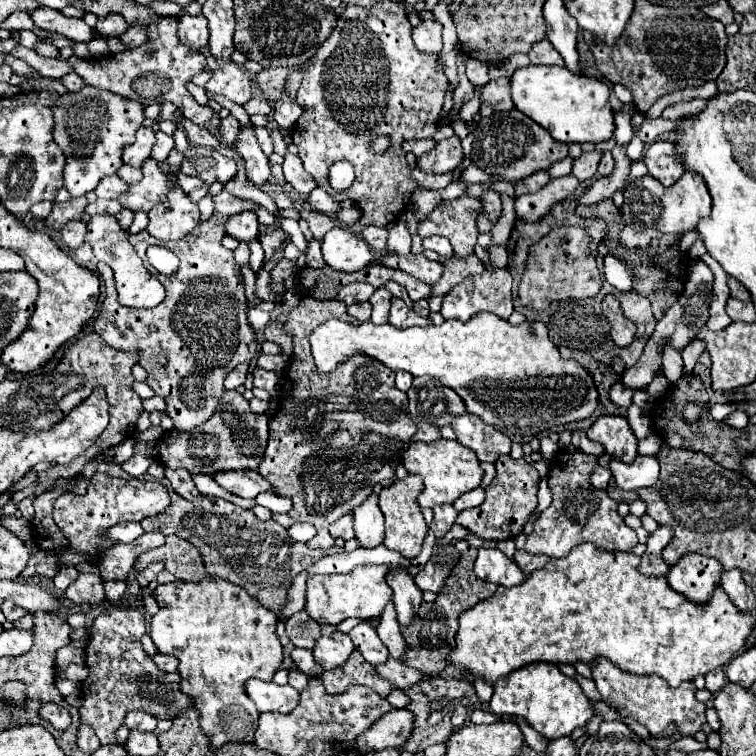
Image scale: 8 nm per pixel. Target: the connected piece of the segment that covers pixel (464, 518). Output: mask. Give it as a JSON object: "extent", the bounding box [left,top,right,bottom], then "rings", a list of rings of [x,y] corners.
{"extent":[456,456,540,540],"rings":[[[500,456],[494,462],[494,466],[496,466],[496,476],[490,482],[490,486],[486,486],[486,500],[476,508],[462,510],[456,518],[456,522],[478,538],[510,540],[522,532],[524,524],[528,522],[528,516],[536,508],[536,492],[538,492],[540,476],[538,476],[536,468],[530,462],[526,462],[524,458],[514,460],[510,456]]]}

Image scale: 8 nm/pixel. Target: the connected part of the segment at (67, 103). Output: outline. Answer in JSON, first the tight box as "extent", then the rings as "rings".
{"extent":[54,86,144,198],"rings":[[[86,86],[80,92],[60,96],[60,100],[54,106],[54,120],[56,120],[54,140],[66,152],[66,158],[68,158],[68,164],[64,168],[64,188],[70,192],[72,198],[78,198],[92,192],[102,178],[118,174],[122,166],[122,148],[134,142],[134,132],[142,126],[144,114],[142,114],[140,102],[126,100],[124,96],[116,96],[114,92],[108,92],[108,90]]]}

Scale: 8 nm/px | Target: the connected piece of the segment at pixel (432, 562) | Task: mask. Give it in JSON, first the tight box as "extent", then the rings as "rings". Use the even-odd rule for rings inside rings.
{"extent":[414,544,460,592],"rings":[[[436,544],[432,550],[432,556],[428,560],[428,564],[424,566],[424,570],[420,574],[414,576],[416,584],[426,592],[438,592],[444,586],[446,576],[450,576],[452,568],[456,566],[456,562],[460,560],[460,554],[454,546],[450,544]]]}

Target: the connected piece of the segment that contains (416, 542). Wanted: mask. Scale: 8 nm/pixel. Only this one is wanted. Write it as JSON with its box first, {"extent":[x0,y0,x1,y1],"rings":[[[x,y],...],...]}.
{"extent":[378,474,428,558],"rings":[[[408,474],[404,480],[394,480],[390,486],[382,488],[380,500],[378,500],[378,506],[380,506],[380,510],[382,510],[384,518],[386,518],[384,546],[390,548],[390,550],[398,550],[406,558],[414,558],[414,556],[420,554],[422,542],[426,538],[426,532],[428,532],[428,524],[424,522],[422,510],[420,510],[420,506],[416,502],[422,488],[424,488],[422,478]]]}

